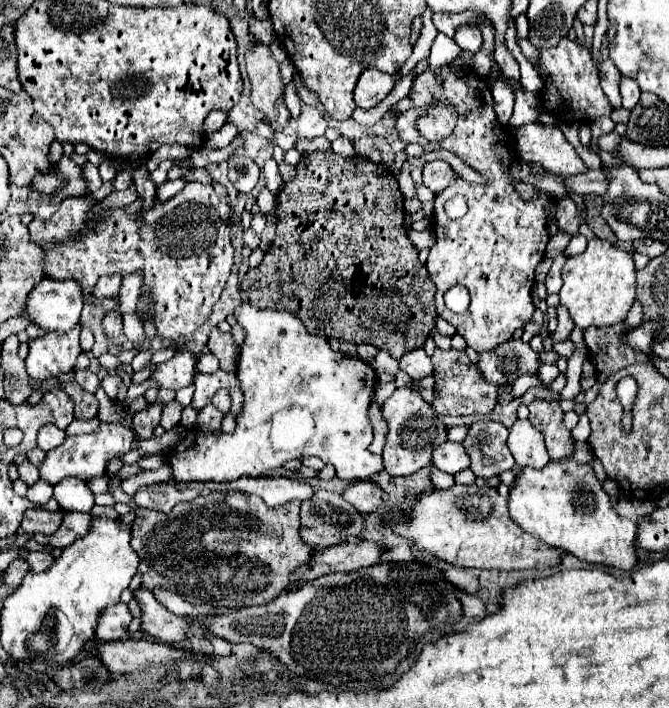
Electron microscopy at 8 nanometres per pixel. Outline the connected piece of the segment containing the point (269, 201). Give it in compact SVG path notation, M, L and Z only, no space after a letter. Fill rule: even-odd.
M263 188L257 196L256 203L265 215L269 215L276 207L276 198L267 188Z

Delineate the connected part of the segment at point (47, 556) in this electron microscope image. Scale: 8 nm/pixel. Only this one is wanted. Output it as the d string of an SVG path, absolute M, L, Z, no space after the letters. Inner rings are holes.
M27 551L25 559L27 559L27 563L29 563L33 573L45 571L55 561L55 557L49 551Z

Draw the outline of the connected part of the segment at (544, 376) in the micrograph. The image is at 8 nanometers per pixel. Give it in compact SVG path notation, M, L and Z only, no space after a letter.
M541 363L541 365L539 365L539 369L537 369L537 375L541 377L543 385L549 385L549 383L553 383L553 379L559 375L559 369L557 369L557 365L555 365L555 363L551 363L551 365Z

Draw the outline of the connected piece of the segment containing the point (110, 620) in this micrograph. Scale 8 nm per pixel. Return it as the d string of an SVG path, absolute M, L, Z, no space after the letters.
M125 603L109 605L101 611L99 623L95 627L95 637L99 641L115 641L125 637L125 629L131 621L131 613Z

